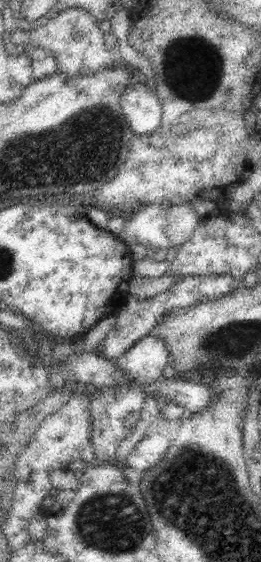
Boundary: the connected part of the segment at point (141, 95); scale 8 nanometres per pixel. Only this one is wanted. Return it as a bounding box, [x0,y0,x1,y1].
[119,83,162,135]

